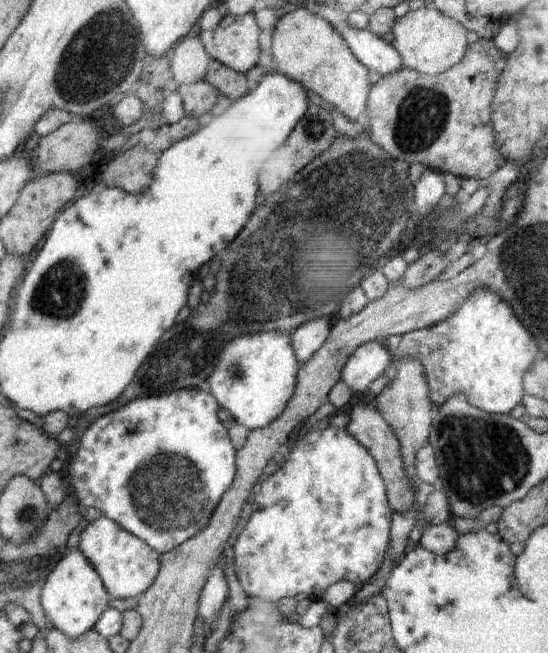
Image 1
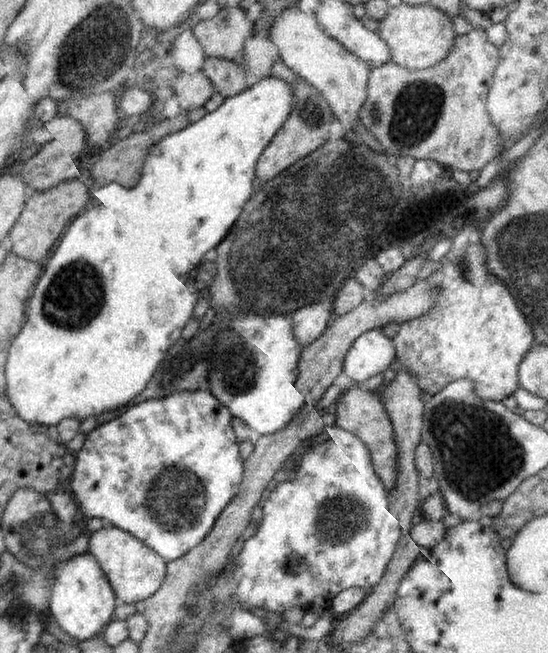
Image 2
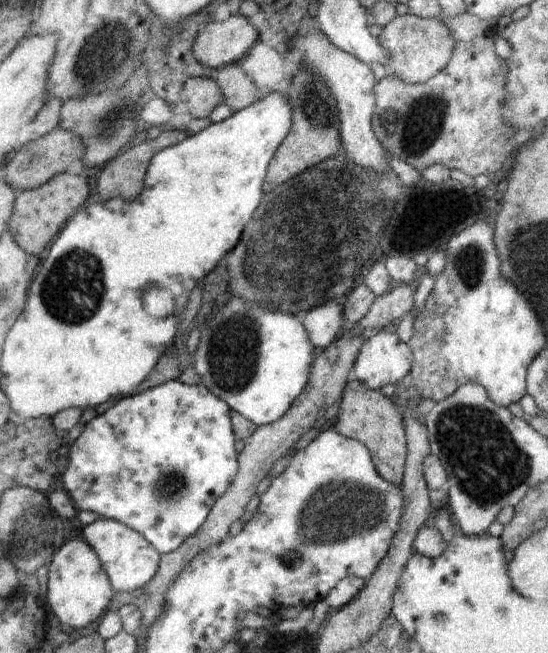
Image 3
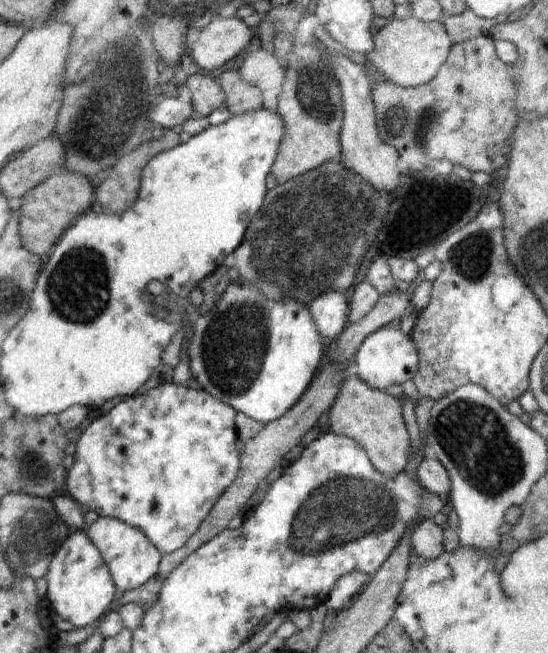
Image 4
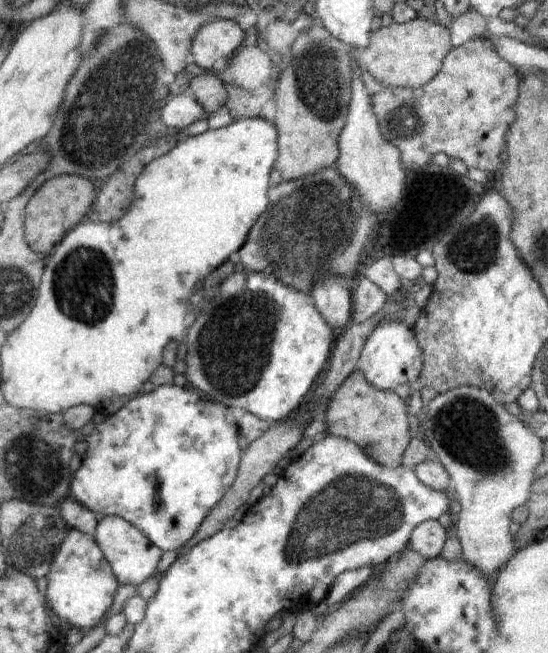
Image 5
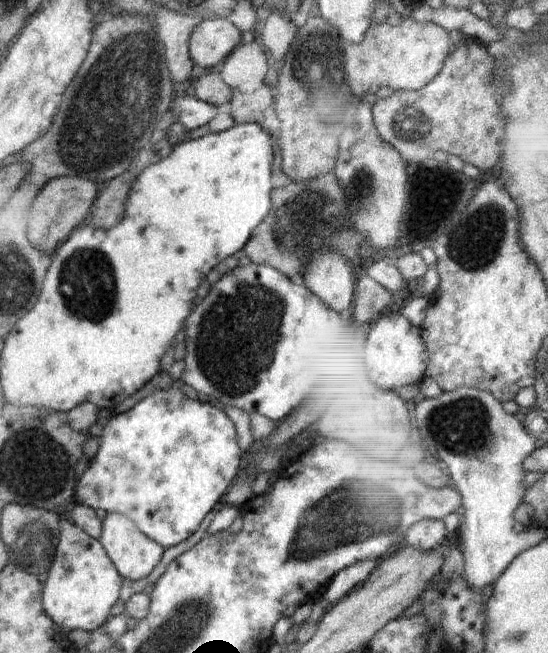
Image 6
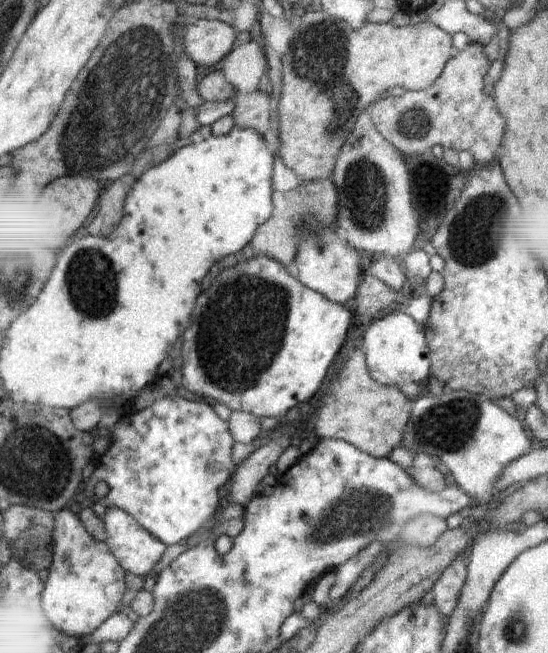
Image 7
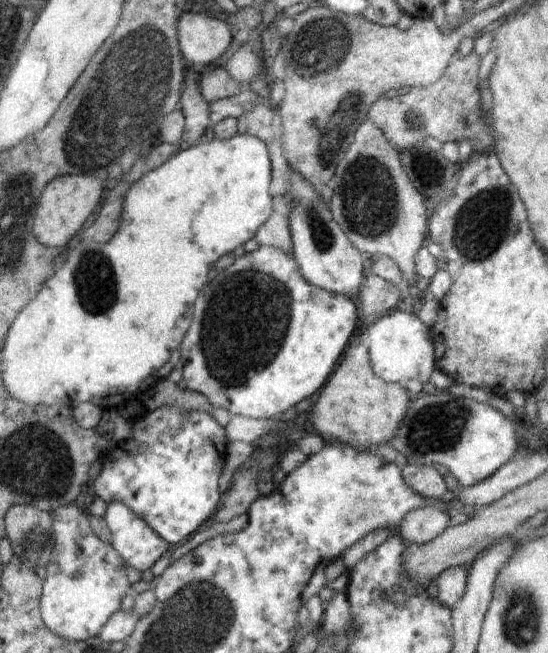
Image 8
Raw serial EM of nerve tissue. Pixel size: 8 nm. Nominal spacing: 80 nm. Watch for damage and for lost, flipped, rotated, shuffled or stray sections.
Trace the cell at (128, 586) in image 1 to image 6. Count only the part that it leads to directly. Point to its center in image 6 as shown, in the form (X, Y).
(134, 553)

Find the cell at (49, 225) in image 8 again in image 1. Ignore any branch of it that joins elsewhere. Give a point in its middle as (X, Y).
(40, 201)

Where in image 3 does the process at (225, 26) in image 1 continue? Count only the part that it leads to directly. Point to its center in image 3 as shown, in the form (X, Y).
(222, 44)

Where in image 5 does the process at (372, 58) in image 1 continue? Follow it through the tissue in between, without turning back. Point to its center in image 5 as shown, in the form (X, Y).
(345, 9)

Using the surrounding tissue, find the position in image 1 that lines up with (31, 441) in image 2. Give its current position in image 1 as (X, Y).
(24, 433)

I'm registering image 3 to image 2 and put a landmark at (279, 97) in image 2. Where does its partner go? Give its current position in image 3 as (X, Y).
(286, 105)

